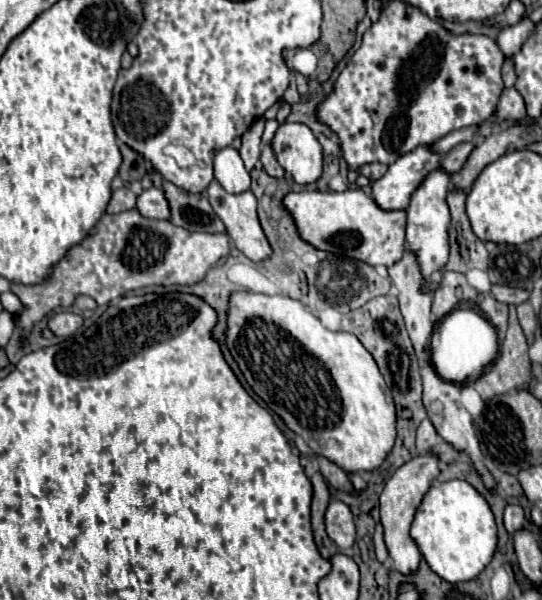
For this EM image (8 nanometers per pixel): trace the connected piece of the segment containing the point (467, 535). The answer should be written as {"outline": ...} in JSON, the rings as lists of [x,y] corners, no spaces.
{"outline":[[[466,480],[434,484],[428,490],[414,518],[412,538],[416,540],[428,566],[446,582],[476,578],[490,564],[498,546],[498,530],[490,504]]]}

